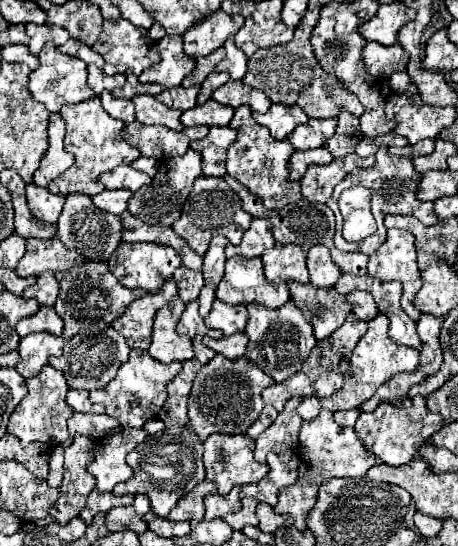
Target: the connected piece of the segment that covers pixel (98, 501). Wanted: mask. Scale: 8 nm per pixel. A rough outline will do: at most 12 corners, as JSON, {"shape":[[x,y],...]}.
{"shape":[[93,490],[81,510],[85,524],[99,512],[115,506],[131,506],[133,496],[115,496]]}

